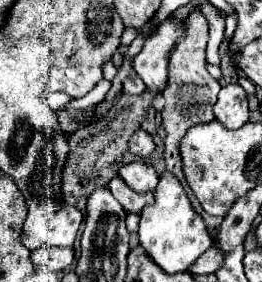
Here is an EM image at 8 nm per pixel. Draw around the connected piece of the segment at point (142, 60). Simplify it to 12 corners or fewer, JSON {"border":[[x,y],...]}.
{"border":[[165,20],[135,56],[149,94],[165,90],[167,54],[185,32]]}

